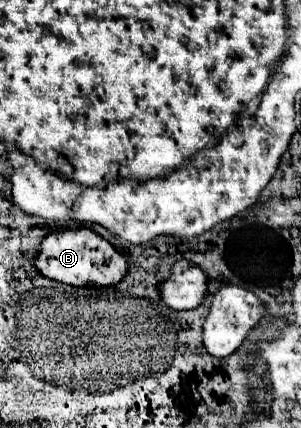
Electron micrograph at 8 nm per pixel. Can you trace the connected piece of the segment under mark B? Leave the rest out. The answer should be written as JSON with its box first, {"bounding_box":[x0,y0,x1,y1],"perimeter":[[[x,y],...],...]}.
{"bounding_box":[35,226,127,286],"perimeter":[[[87,226],[59,228],[47,234],[41,240],[39,252],[35,256],[35,266],[45,278],[71,286],[113,286],[127,272],[127,262],[123,256],[105,238]]]}

